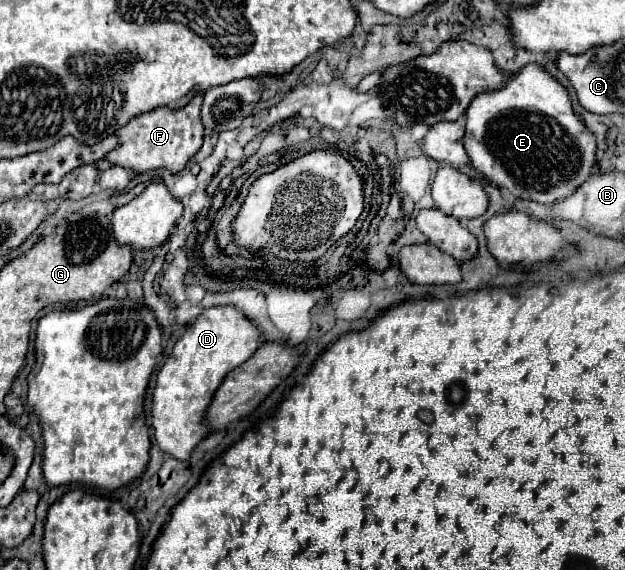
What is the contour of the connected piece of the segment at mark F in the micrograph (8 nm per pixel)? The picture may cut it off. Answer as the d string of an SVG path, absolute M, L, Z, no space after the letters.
M195 96L183 110L157 108L157 112L147 112L145 116L131 120L125 128L121 128L121 132L117 132L117 136L121 136L121 144L109 152L107 160L115 162L117 166L133 168L137 174L157 168L167 168L173 174L179 174L203 144L201 100L203 96Z

